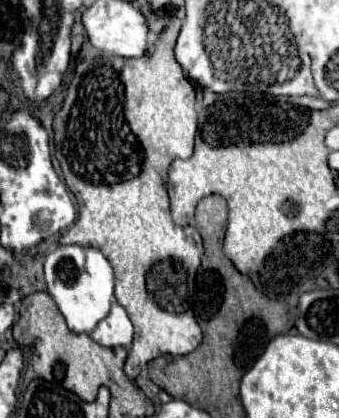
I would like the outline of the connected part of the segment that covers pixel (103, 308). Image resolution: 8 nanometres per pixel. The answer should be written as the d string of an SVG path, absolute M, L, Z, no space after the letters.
M60 244L46 254L44 280L48 294L54 298L58 310L66 318L70 332L90 334L94 326L108 314L114 300L114 272L106 256L96 248L84 248L76 244Z

